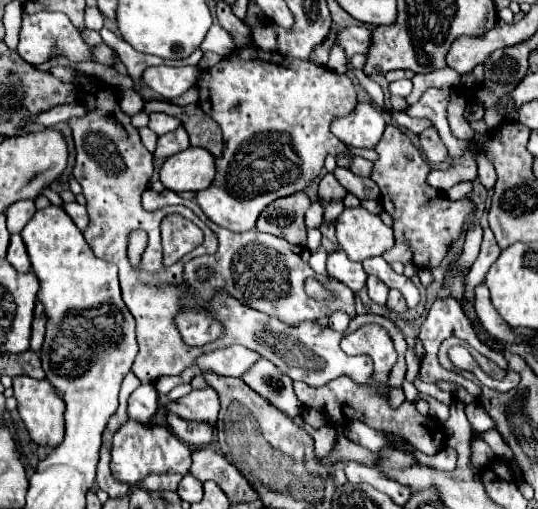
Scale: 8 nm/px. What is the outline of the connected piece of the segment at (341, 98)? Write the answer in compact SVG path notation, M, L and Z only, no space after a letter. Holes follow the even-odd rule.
M249 43L245 47L235 49L231 55L223 57L217 65L203 71L197 89L199 89L199 107L219 123L225 141L223 157L215 159L217 161L215 181L209 189L197 191L197 203L213 223L229 231L235 233L251 231L255 227L259 213L269 203L273 203L279 197L305 191L321 173L327 155L337 157L339 153L343 153L351 157L347 145L335 139L329 131L333 119L349 115L351 109L355 109L357 105L357 95L347 75L329 71L311 61L285 57L279 51L265 51ZM265 57L283 57L283 63Z

